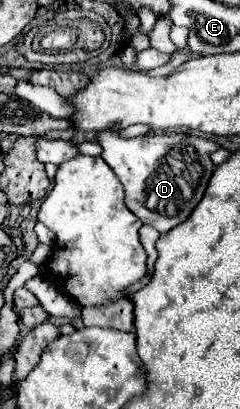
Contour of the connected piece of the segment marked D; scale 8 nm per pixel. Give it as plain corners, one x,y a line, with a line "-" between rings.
118,126
96,134
102,146
102,158
124,186
124,202
142,224
154,226
158,232
168,232
184,222
194,206
202,200
212,178
214,164
210,154
220,146
214,140
194,134
148,134
136,138
122,138

